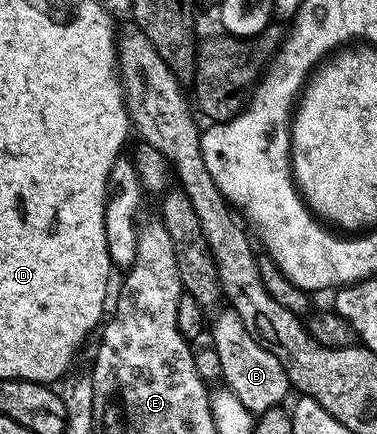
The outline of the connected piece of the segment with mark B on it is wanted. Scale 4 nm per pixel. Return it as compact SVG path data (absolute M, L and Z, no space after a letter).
M231 308L225 310L216 320L216 324L211 325L212 346L216 349L216 358L220 361L220 370L224 373L223 385L231 390L232 394L238 398L242 408L246 409L253 416L267 413L268 410L277 409L280 402L287 394L290 394L288 377L278 360L250 332L246 332L246 324L238 320L238 316Z

